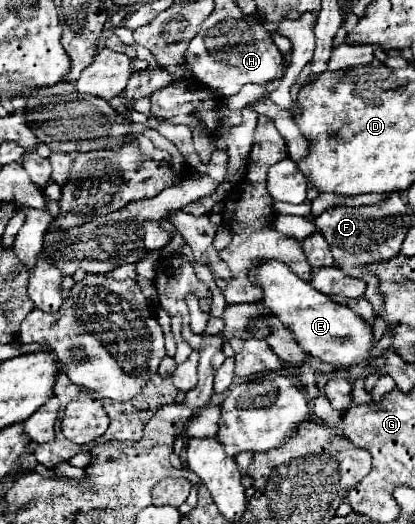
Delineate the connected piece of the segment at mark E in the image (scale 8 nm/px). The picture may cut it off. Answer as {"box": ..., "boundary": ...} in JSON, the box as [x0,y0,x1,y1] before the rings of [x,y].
{"box":[250,261,374,367],"boundary":[[[266,261],[260,263],[260,267],[256,265],[250,277],[264,291],[262,303],[268,305],[268,309],[296,335],[296,341],[300,341],[302,349],[306,349],[308,355],[340,367],[358,365],[370,357],[370,351],[374,347],[372,325],[366,323],[350,307],[340,305],[330,295],[314,289],[308,281],[300,279],[288,265],[280,261]]]}

